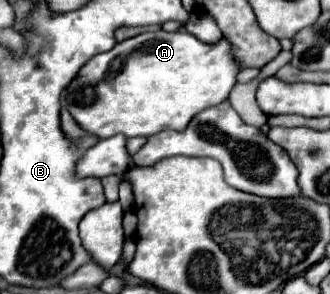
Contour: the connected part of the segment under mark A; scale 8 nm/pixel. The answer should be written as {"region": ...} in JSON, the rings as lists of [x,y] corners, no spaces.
{"region":[[[184,28],[178,32],[146,32],[124,42],[118,42],[112,50],[102,52],[86,62],[72,78],[66,88],[66,104],[70,116],[76,124],[94,134],[96,138],[110,138],[114,134],[126,134],[126,138],[134,136],[154,136],[162,130],[186,130],[188,122],[202,110],[224,102],[236,84],[238,64],[232,60],[230,44],[222,38],[220,44],[204,44],[188,34]]]}

